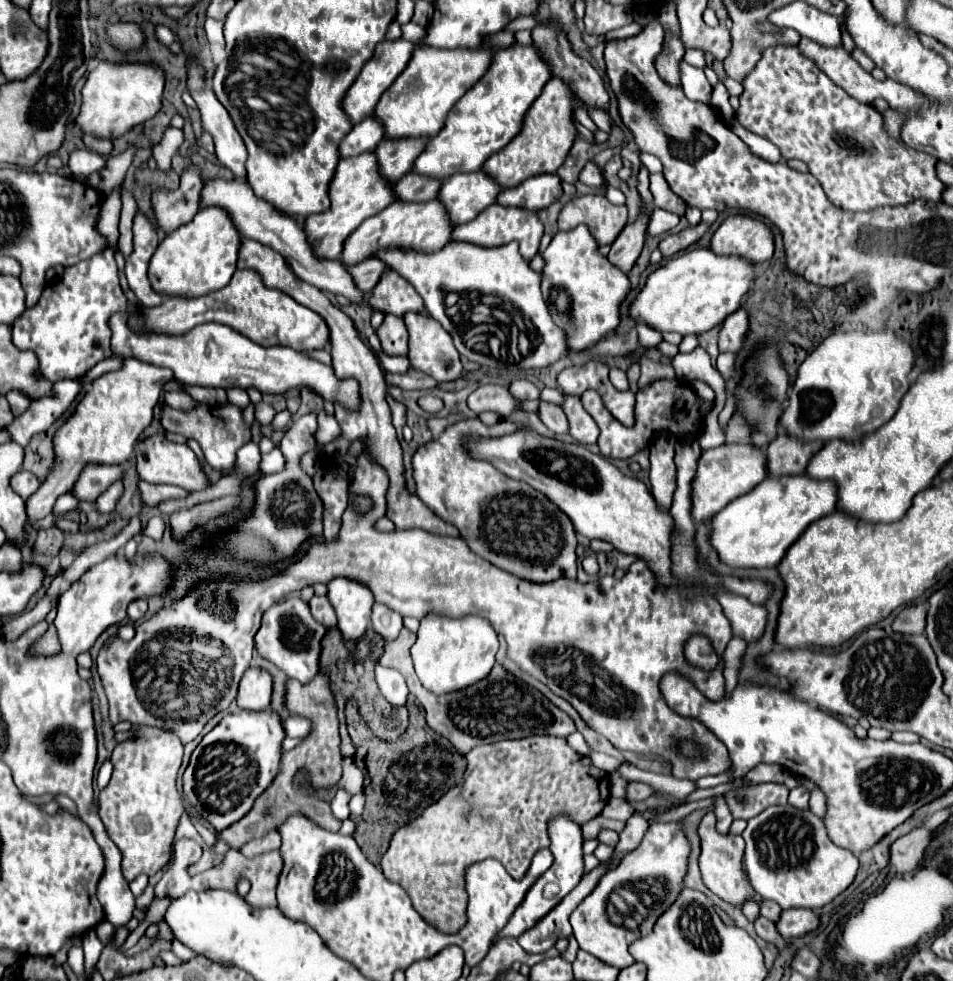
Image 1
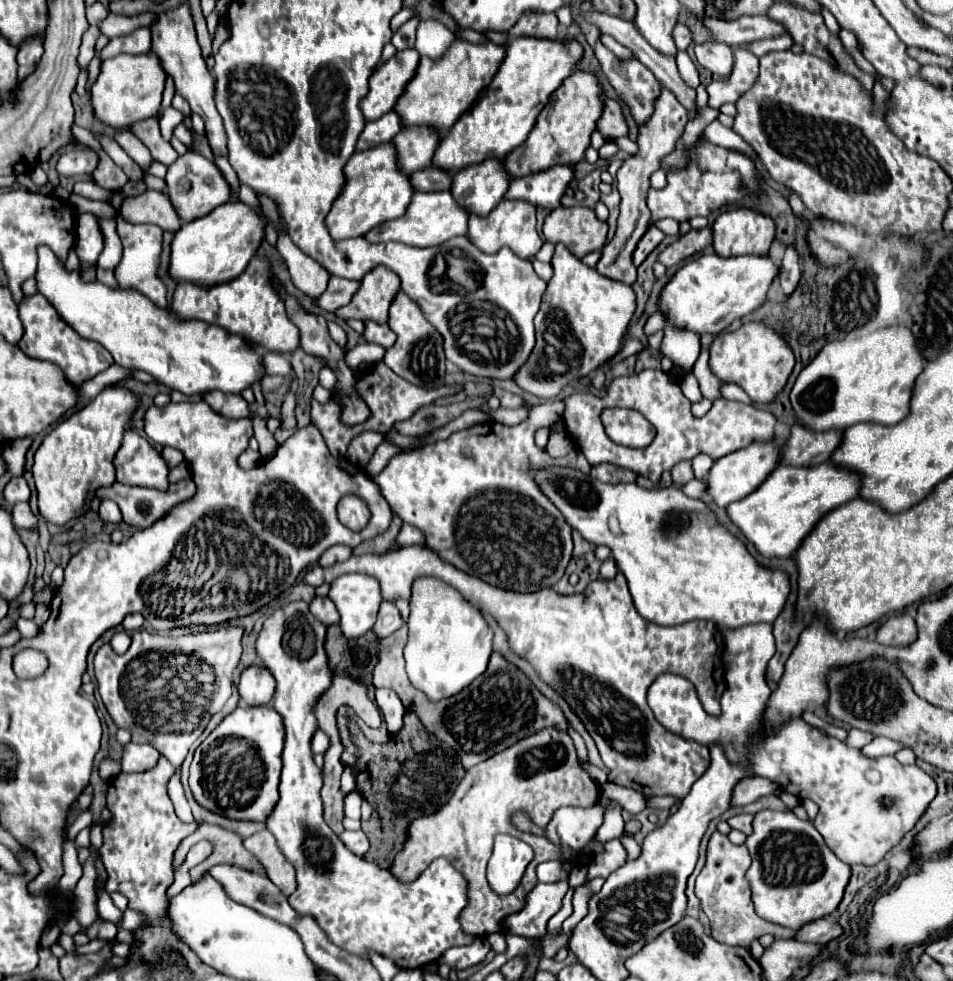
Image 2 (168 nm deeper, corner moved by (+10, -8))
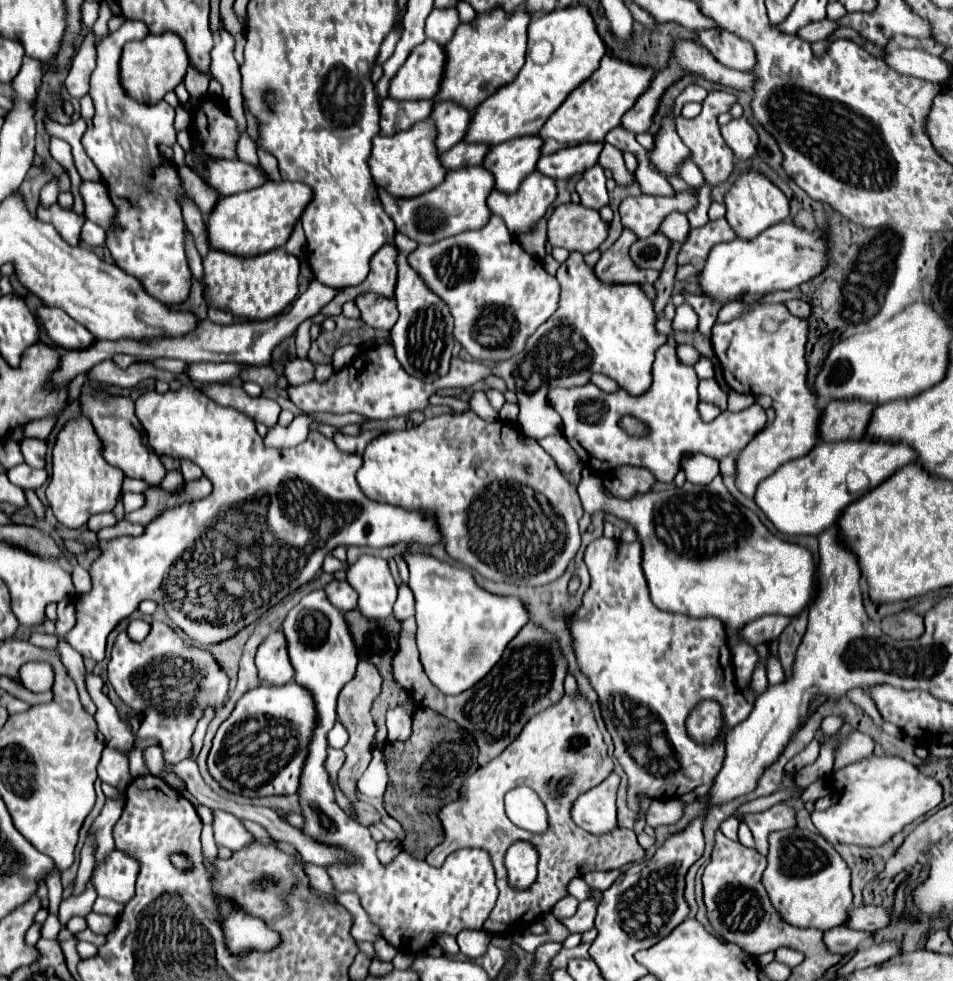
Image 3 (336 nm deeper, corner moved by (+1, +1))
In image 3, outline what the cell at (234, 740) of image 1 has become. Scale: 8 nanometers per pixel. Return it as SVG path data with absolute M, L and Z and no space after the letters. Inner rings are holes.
M297 683L283 687L259 685L247 691L233 713L219 725L207 757L211 777L227 791L243 797L293 795L299 789L307 739L315 727L315 705Z

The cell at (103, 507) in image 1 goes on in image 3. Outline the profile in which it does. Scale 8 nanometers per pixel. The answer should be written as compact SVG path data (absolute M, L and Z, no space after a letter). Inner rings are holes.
M125 493L121 497L121 501L123 501L123 507L125 507L125 513L131 513L131 511L135 511L143 505L143 495L141 493Z

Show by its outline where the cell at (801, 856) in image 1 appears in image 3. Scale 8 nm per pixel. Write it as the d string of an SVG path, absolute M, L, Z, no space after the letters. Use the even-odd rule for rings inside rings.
M791 827L773 831L769 835L767 869L763 873L763 885L769 893L773 907L779 915L795 927L817 927L827 931L847 921L847 909L851 907L851 869L835 847L819 833L809 829Z

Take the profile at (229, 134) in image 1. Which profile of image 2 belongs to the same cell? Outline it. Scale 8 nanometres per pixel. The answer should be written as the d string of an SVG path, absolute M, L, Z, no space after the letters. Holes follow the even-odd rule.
M186 2L168 12L156 14L156 20L150 24L150 30L152 30L152 52L158 54L164 70L174 78L176 92L190 102L192 112L202 116L202 120L206 124L206 136L208 136L210 148L218 154L226 154L226 150L228 150L226 148L226 132L224 132L222 118L218 116L218 110L214 104L214 76L210 74L210 70L202 58L189 4Z

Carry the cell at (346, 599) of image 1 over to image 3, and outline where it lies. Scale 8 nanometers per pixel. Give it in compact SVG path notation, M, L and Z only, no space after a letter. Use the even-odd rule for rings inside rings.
M361 555L347 571L349 585L359 595L359 611L367 619L385 619L393 613L397 583L389 571L387 559Z

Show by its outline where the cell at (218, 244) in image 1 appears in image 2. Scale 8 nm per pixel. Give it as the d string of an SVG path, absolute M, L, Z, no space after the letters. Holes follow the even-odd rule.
M226 202L210 214L182 224L174 234L170 254L170 274L180 282L198 282L214 286L240 276L248 262L256 256L262 240L266 238L266 220L244 202Z

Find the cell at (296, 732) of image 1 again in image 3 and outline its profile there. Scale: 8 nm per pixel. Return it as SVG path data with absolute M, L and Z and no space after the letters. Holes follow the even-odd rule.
M333 747L327 749L327 771L331 775L331 783L335 785L335 789L337 789L337 771L343 765L343 759L345 755L341 749L333 749Z

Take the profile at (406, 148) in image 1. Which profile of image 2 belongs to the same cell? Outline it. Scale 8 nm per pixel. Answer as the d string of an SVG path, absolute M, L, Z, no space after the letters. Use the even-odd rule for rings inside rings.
M402 128L392 142L398 150L398 166L406 174L414 174L432 166L440 132L434 132L434 128Z

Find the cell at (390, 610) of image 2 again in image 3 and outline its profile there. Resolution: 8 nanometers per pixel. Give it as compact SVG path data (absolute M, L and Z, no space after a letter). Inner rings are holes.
M401 585L399 597L397 597L397 603L395 603L395 609L393 609L393 617L397 621L405 621L413 615L415 615L415 597L413 597L413 593L407 585Z

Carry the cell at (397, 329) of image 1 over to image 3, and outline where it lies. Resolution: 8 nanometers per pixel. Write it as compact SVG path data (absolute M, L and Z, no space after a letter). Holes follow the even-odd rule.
M367 293L367 295L359 295L359 299L355 303L357 303L359 311L361 311L363 323L369 325L369 327L391 331L391 327L399 319L395 299L383 299L379 295Z

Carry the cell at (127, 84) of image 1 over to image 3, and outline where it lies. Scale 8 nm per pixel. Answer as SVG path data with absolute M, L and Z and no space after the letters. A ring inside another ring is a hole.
M147 35L147 39L131 41L123 47L119 61L119 79L125 95L129 95L133 101L155 105L165 97L165 93L173 91L183 81L187 67L187 51L177 35Z

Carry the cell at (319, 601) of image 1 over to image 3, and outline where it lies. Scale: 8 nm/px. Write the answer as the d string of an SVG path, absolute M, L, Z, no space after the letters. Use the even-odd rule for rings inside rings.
M331 581L329 585L325 585L325 593L327 599L343 613L357 609L357 595L355 589L347 583L347 581Z

